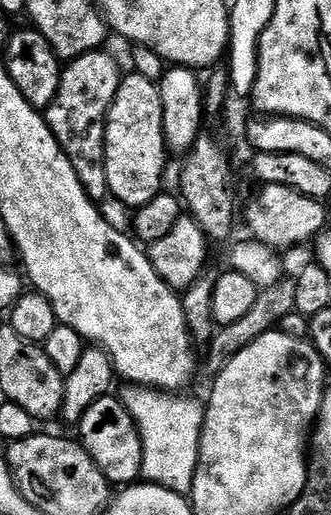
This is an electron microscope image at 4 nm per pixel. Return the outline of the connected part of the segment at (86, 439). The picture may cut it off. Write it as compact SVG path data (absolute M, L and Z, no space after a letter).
M108 394L97 399L88 409L88 413L84 413L82 420L77 423L76 431L82 434L80 436L82 446L86 448L92 461L96 461L96 465L104 473L104 477L109 483L112 485L133 485L139 482L142 474L142 442L140 441L138 426L132 421L132 417L126 406L122 404L121 398Z

